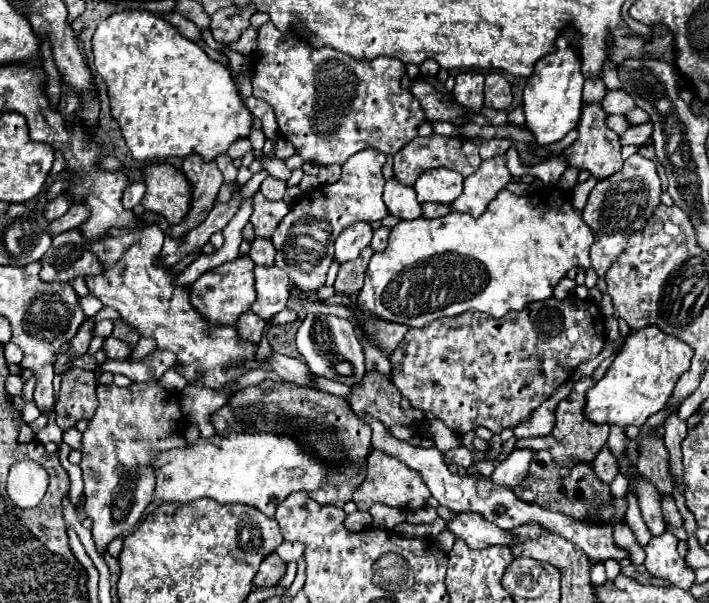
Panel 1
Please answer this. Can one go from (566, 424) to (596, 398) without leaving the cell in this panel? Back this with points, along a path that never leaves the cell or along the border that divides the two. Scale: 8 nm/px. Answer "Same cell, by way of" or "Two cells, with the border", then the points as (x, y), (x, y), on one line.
Two cells, with the border (598, 381), (590, 390), (587, 390), (585, 416), (589, 420), (595, 422), (595, 424), (610, 425)

